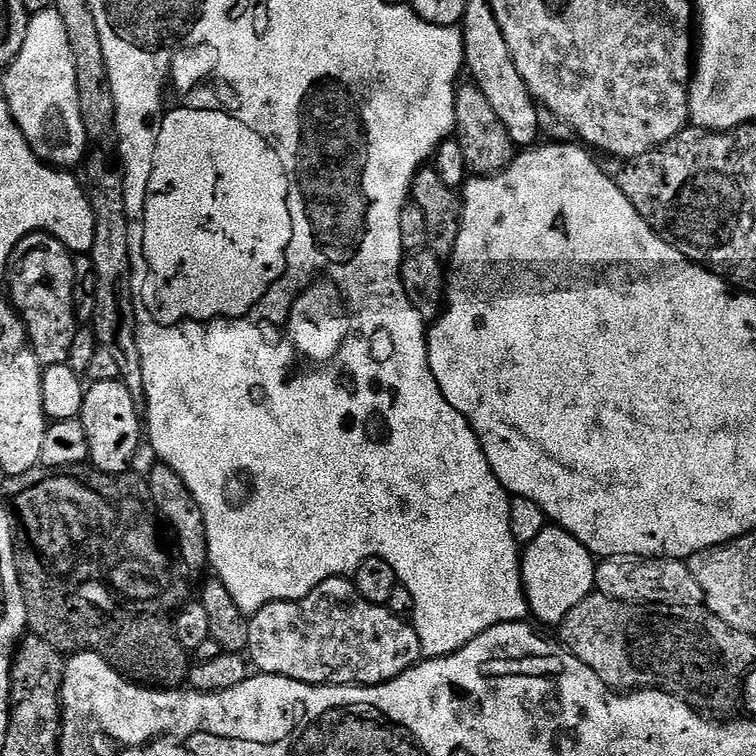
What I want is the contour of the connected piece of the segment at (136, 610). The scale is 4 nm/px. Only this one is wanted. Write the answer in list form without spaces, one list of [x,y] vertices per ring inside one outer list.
[[[88,470],[85,476],[72,475],[76,474],[48,474],[45,480],[40,480],[37,484],[26,485],[13,500],[10,500],[15,520],[16,569],[28,611],[27,631],[33,636],[42,638],[42,642],[54,646],[61,654],[75,654],[77,652],[98,654],[115,672],[119,672],[125,680],[131,680],[134,684],[157,690],[179,689],[187,681],[190,667],[189,653],[185,652],[176,637],[176,614],[182,607],[180,605],[180,584],[168,584],[168,566],[174,560],[160,545],[161,525],[158,523],[156,508],[150,498],[147,479],[143,475],[111,476],[95,470]]]

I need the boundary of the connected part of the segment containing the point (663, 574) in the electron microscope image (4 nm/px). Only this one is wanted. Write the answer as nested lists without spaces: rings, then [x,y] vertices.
[[[605,556],[596,565],[596,587],[599,595],[627,604],[661,604],[662,606],[703,605],[702,586],[690,574],[684,560],[649,558],[646,556]]]

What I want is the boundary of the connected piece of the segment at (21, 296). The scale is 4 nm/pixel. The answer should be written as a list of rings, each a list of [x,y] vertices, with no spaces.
[[[31,232],[29,236],[22,238],[22,242],[18,242],[14,250],[6,283],[10,303],[22,318],[28,331],[28,341],[31,342],[41,365],[66,364],[70,354],[70,342],[74,342],[74,334],[78,327],[76,304],[72,301],[72,295],[78,292],[78,285],[74,274],[74,256],[68,251],[68,245],[63,244],[57,236],[51,236],[49,232]]]

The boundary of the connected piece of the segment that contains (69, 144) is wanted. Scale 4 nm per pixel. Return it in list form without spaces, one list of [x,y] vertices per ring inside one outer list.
[[[50,7],[35,13],[28,21],[26,42],[22,42],[22,51],[18,58],[8,65],[3,73],[2,90],[6,94],[6,102],[14,122],[22,130],[26,142],[34,150],[37,158],[45,164],[51,164],[61,170],[72,170],[83,165],[90,152],[88,131],[82,118],[82,106],[78,106],[78,78],[74,74],[74,54],[70,46],[70,34],[66,34],[66,25]]]

